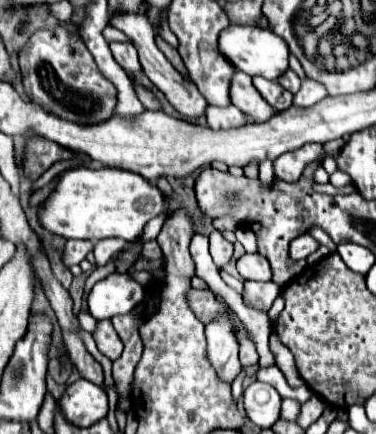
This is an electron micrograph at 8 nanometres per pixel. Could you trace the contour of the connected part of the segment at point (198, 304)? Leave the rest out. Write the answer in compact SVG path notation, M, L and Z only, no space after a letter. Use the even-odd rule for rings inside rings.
M192 289L190 295L188 295L188 299L190 299L192 311L194 311L194 313L198 315L198 319L204 321L204 323L210 323L210 321L220 313L220 307L218 307L218 303L214 301L212 293Z

